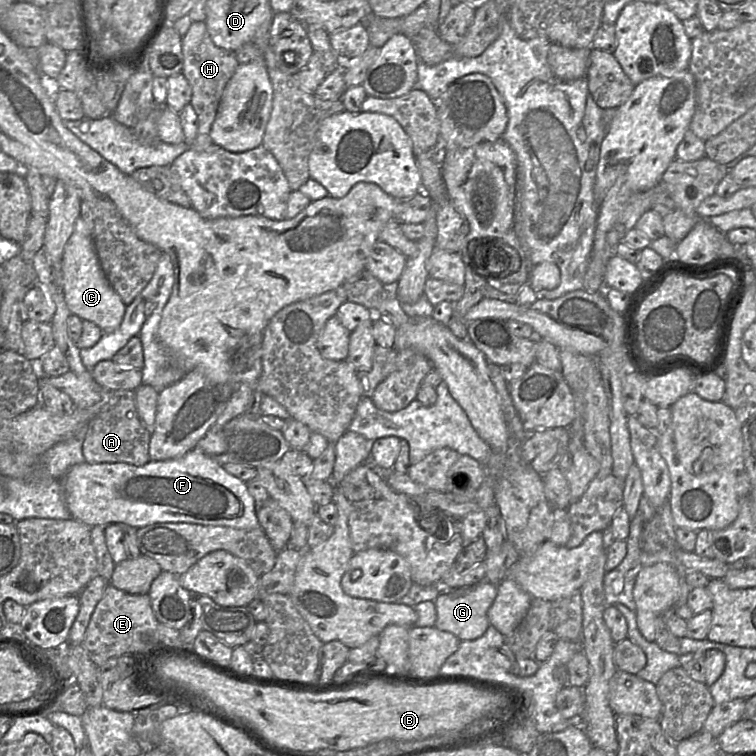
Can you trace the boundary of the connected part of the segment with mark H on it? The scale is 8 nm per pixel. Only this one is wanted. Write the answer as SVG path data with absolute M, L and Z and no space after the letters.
M204 21L193 22L182 38L183 68L182 75L192 89L190 104L198 119L198 130L193 144L190 146L198 151L207 149L213 144L211 128L216 117L224 88L239 66L234 51L216 46L207 30Z

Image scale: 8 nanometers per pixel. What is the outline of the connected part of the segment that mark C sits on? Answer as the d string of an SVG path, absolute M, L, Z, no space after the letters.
M79 217L60 262L65 303L71 314L96 324L104 333L117 329L126 311L126 305L113 290L99 263L93 239L86 223Z

